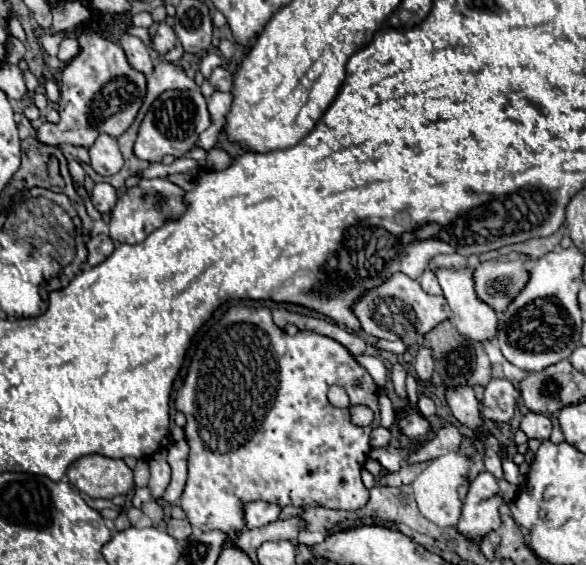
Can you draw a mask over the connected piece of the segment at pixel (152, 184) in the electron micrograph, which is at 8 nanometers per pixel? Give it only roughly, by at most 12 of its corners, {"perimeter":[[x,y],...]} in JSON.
{"perimeter":[[166,178],[140,180],[118,198],[110,238],[144,242],[186,212]]}

